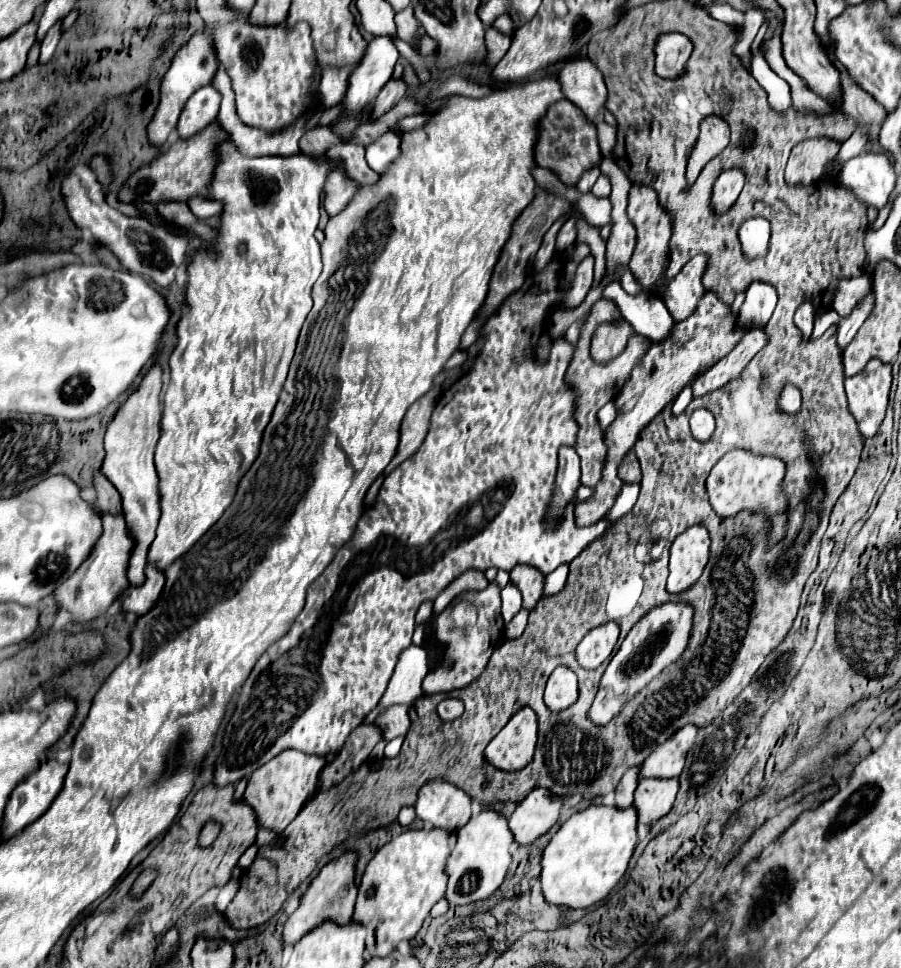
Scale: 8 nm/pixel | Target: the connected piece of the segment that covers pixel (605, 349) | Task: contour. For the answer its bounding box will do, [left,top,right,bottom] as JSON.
[591,319,634,361]

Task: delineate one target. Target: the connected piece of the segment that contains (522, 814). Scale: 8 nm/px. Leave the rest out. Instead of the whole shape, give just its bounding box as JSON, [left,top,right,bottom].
[509,789,565,845]

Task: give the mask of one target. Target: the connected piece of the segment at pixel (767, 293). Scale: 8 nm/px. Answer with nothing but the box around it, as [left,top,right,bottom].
[739,283,777,327]

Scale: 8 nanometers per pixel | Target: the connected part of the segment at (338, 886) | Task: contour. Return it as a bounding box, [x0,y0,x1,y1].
[283,853,357,947]

